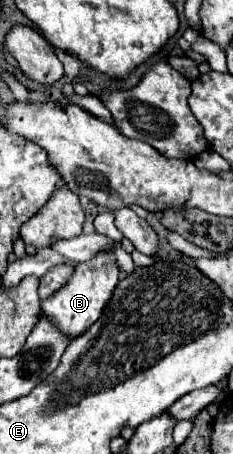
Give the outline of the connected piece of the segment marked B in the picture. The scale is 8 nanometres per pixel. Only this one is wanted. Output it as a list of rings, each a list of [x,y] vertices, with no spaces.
[[[96,252],[90,260],[80,262],[74,268],[72,278],[58,292],[54,292],[50,298],[46,298],[46,302],[42,302],[44,314],[58,328],[62,328],[62,332],[66,332],[70,336],[78,336],[78,334],[86,332],[86,328],[100,318],[102,308],[110,300],[118,280],[120,280],[120,268],[118,268],[114,256],[110,252]]]

